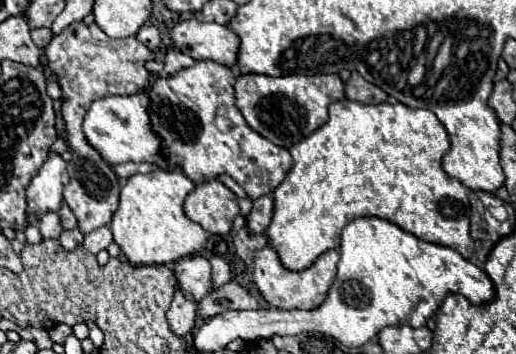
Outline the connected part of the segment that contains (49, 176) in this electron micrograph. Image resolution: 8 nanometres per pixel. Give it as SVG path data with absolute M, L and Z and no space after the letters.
M50 154L26 190L28 220L36 222L42 214L50 210L60 210L62 190L66 184L68 184L66 162L60 158L60 154Z

